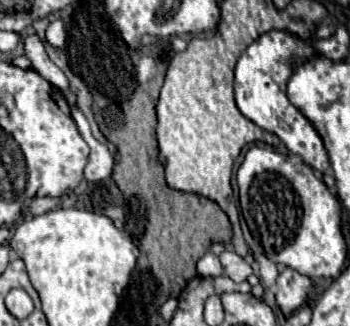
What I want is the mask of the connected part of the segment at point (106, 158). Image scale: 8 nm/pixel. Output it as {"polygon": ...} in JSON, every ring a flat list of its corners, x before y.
{"polygon":[[77,107,73,109,73,119,75,119,75,123,77,123,77,127,79,127,81,135,85,137,85,141,87,141,87,143,89,143,89,147,91,147,89,161,87,161,85,171,83,171,85,179,87,179,87,181,97,183,97,181,103,181,103,179,111,177,113,165,115,165,111,151,107,149,107,145,99,143,99,141,91,135,91,131,89,131,89,123,87,123,85,115,83,115]]}

